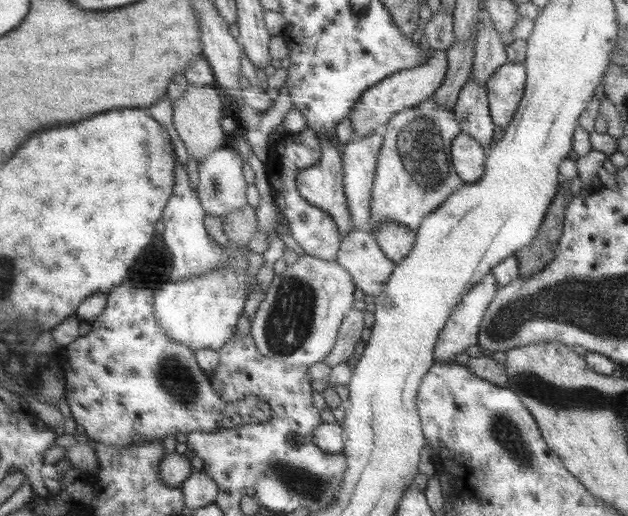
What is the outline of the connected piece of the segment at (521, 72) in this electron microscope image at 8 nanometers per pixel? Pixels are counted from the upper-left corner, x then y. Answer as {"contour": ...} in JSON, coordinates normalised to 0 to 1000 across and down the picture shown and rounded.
{"contour":[[[833,122],[796,128],[774,159],[780,221],[788,244],[806,252],[831,196],[839,138]]]}

